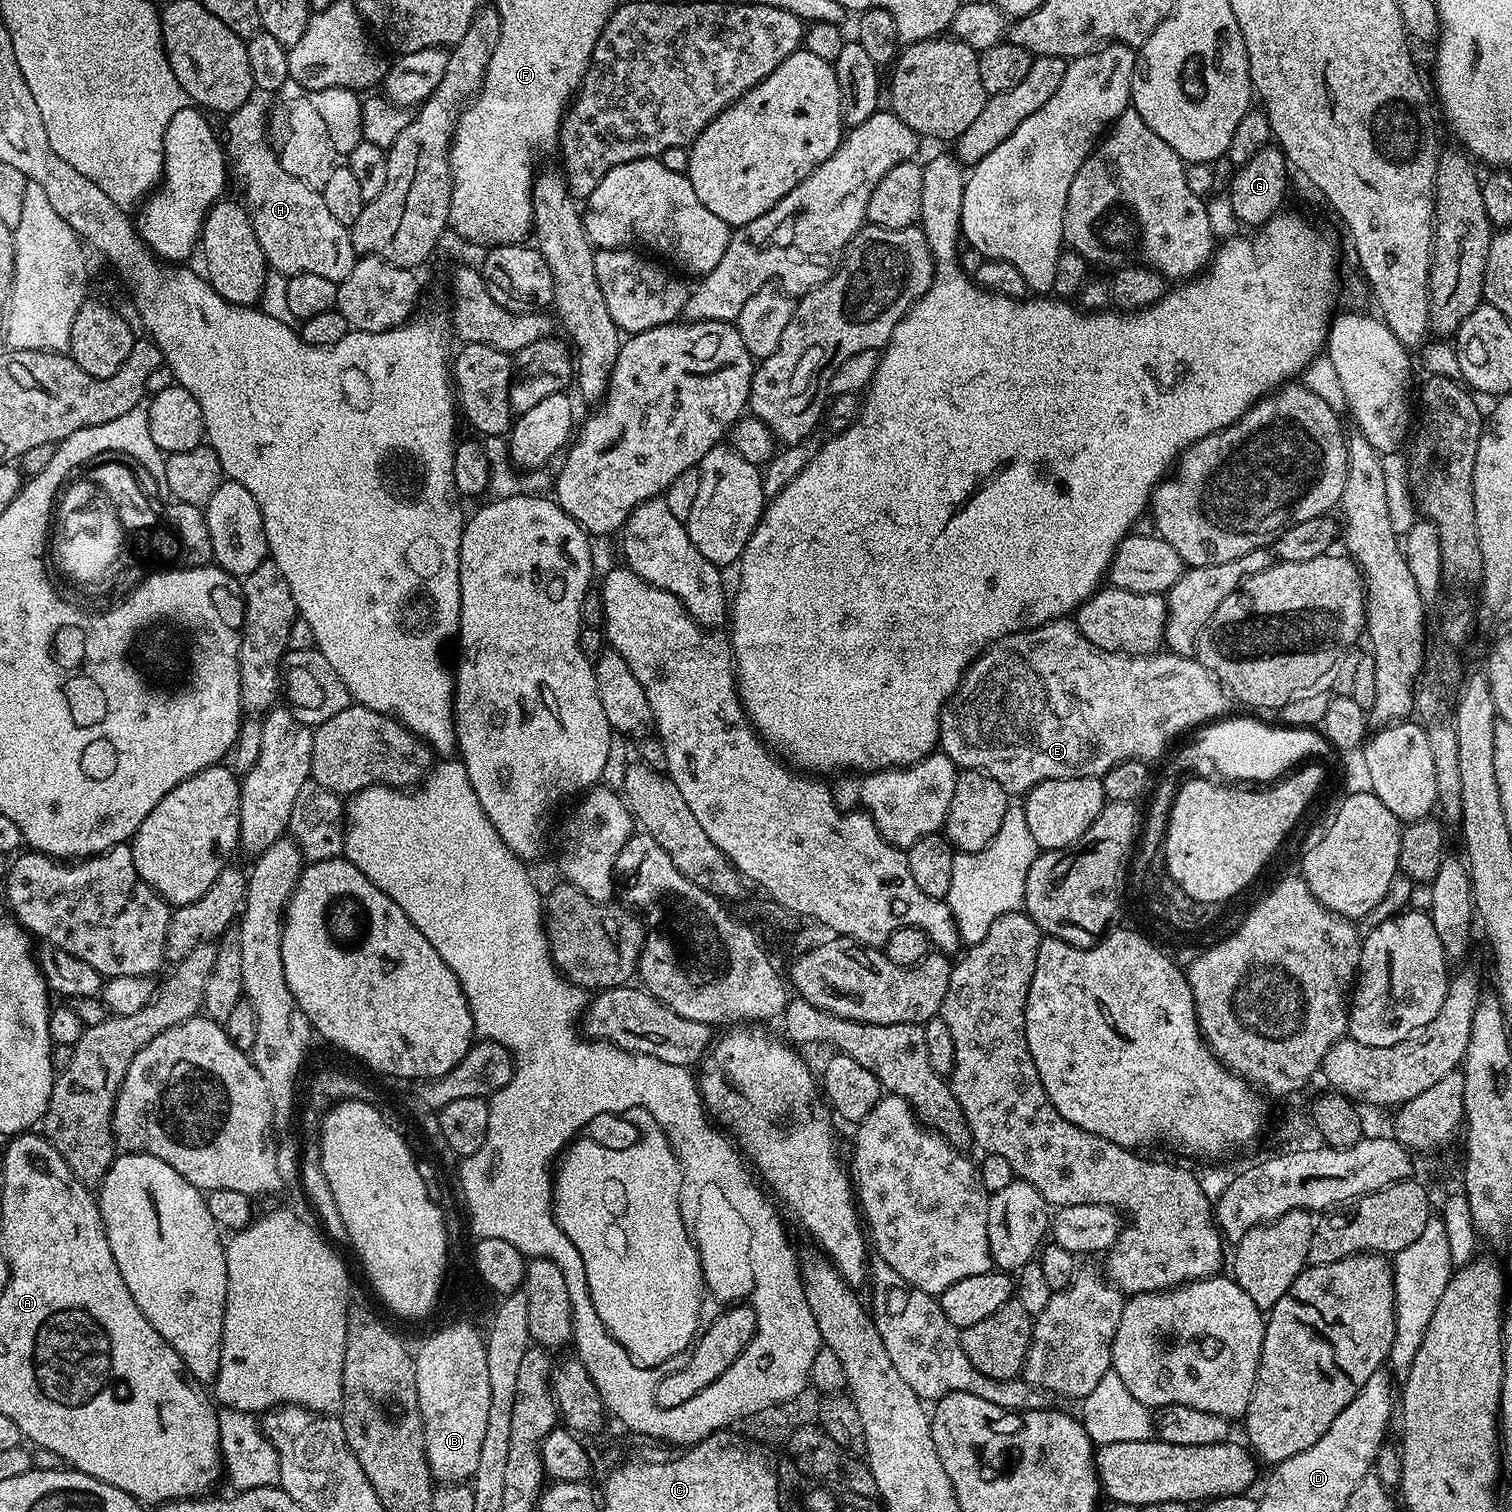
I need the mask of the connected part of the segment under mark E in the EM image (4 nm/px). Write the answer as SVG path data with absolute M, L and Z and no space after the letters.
M1068 618L1062 620L1052 620L1049 624L1043 624L1037 628L1027 628L1025 632L1015 632L1009 636L1004 636L1001 640L995 640L994 643L988 645L975 660L969 664L967 670L964 672L963 678L960 680L960 685L957 686L956 692L947 702L944 703L944 708L940 712L940 743L939 747L942 749L945 756L950 757L954 763L956 763L957 769L967 770L969 772L981 772L986 774L990 778L994 778L994 782L998 782L998 786L1002 786L1002 790L1008 792L1009 797L1020 798L1023 797L1029 790L1034 786L1038 786L1042 782L1047 780L1065 780L1066 778L1086 778L1087 776L1095 776L1097 778L1102 778L1106 773L1108 773L1114 766L1118 766L1122 762L1127 760L1143 760L1145 762L1153 762L1164 751L1168 748L1168 743L1171 742L1175 736L1180 736L1183 732L1188 732L1191 730L1199 729L1201 726L1208 724L1211 721L1217 721L1221 719L1229 710L1228 700L1230 701L1229 693L1226 691L1223 684L1216 679L1215 676L1210 674L1210 670L1206 670L1206 666L1202 666L1200 661L1195 658L1189 658L1186 656L1177 656L1174 652L1169 652L1167 650L1161 650L1150 656L1127 656L1125 652L1103 652L1100 648L1095 648L1093 644L1087 640L1082 633L1078 630L1078 626Z

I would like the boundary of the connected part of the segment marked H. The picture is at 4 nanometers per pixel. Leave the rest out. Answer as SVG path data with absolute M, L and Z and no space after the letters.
M257 102L243 104L227 117L228 140L226 136L226 156L230 161L230 172L233 177L244 179L243 203L251 215L254 234L261 246L262 254L267 260L267 267L284 276L293 276L299 272L318 274L321 278L342 281L350 270L354 270L358 253L351 245L349 229L338 218L330 215L330 210L320 191L311 189L297 178L286 174L279 164L279 158L266 139L266 108Z

